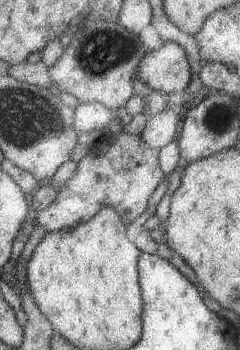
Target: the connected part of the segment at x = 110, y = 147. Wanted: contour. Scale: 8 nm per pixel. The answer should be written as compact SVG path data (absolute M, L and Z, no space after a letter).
M120 132L108 134L91 147L90 153L86 155L77 165L74 175L59 189L57 198L52 205L39 212L33 212L26 227L41 226L46 233L56 230L75 228L84 222L89 222L101 209L113 207L128 225L140 217L146 211L146 205L152 197L152 193L158 189L164 177L160 161L161 149L148 145L142 135L132 135Z

